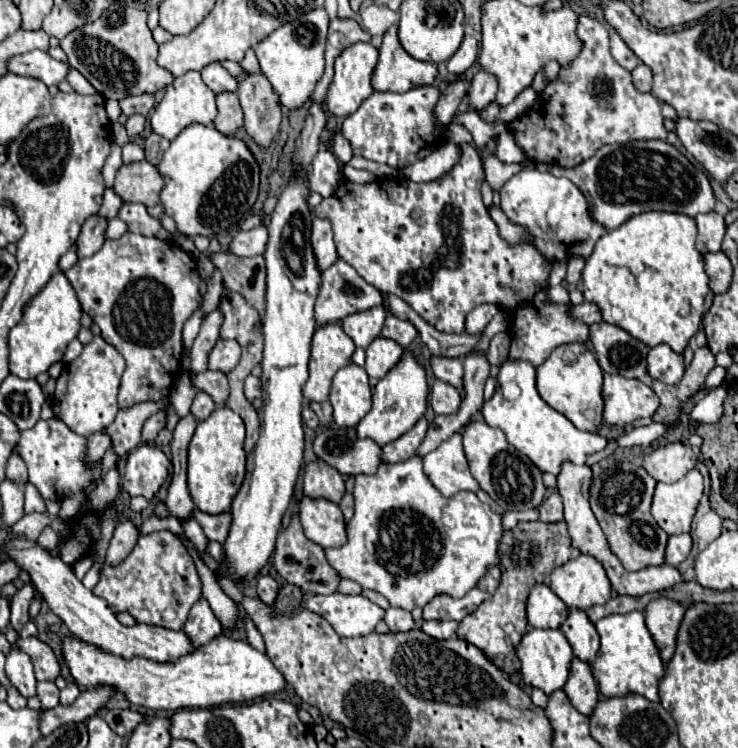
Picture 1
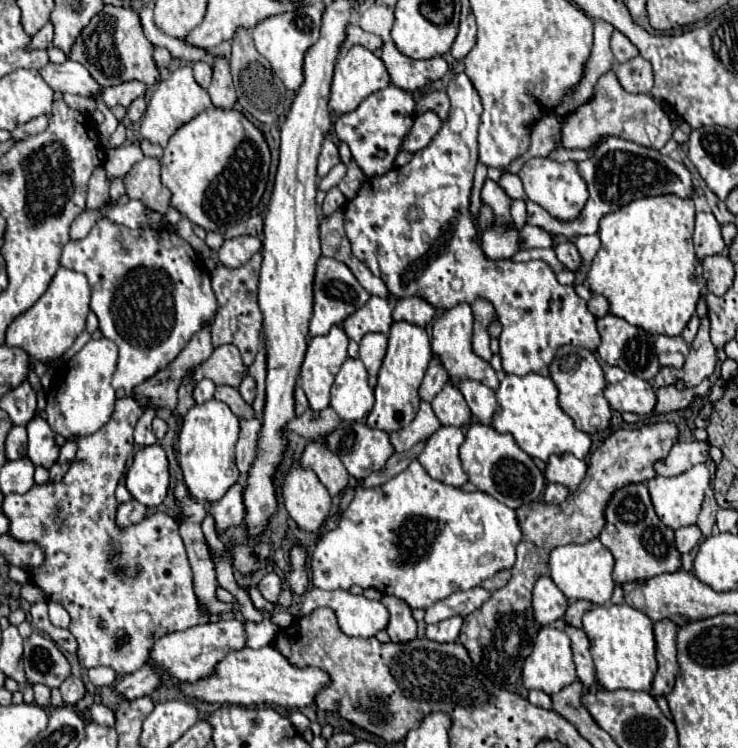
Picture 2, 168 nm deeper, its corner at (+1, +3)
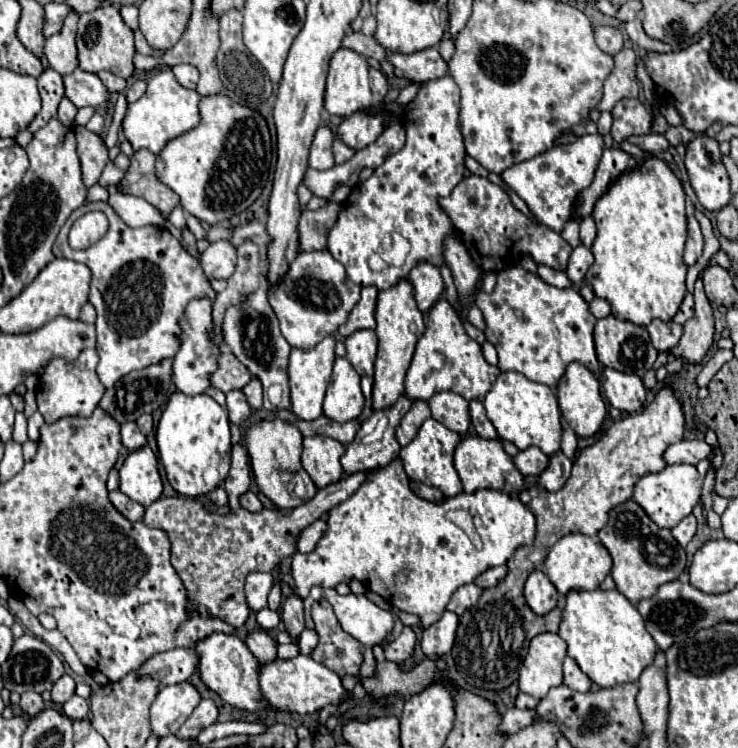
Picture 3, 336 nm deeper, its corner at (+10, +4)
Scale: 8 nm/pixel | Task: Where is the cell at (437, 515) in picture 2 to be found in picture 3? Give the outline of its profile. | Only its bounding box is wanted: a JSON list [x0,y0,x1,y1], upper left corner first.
[292,458,536,628]

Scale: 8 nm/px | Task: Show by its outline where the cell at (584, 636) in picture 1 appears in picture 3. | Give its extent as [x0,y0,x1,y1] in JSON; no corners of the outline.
[564,658,590,692]

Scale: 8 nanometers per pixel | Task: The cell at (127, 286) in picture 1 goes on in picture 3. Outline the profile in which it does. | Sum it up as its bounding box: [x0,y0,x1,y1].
[54,202,216,388]

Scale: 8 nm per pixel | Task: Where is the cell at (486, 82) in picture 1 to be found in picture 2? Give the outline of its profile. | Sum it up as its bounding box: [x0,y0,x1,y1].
[345,73,601,375]

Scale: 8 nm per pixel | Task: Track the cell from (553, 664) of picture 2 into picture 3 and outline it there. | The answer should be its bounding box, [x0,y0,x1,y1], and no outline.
[520,632,566,700]

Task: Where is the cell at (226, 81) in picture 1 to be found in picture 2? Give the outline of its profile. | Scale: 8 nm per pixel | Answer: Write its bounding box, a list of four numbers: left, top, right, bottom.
[193,61,213,89]

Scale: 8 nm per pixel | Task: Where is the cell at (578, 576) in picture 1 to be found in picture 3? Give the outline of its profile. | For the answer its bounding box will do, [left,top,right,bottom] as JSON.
[544,534,612,594]

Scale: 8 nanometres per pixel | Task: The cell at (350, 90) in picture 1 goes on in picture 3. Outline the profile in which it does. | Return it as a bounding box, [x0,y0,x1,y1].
[324,48,388,118]

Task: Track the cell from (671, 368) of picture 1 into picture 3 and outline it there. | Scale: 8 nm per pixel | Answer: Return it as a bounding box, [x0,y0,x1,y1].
[648,320,682,352]

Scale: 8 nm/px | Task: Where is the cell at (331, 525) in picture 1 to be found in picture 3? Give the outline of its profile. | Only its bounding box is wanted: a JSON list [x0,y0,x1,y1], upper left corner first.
[242,420,316,510]

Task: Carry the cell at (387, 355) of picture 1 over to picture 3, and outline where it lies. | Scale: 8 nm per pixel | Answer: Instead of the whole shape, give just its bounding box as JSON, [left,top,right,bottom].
[346,330,378,376]

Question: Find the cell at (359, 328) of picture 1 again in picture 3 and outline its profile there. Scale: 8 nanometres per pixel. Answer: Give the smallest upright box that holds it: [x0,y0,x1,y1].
[338,286,378,338]

